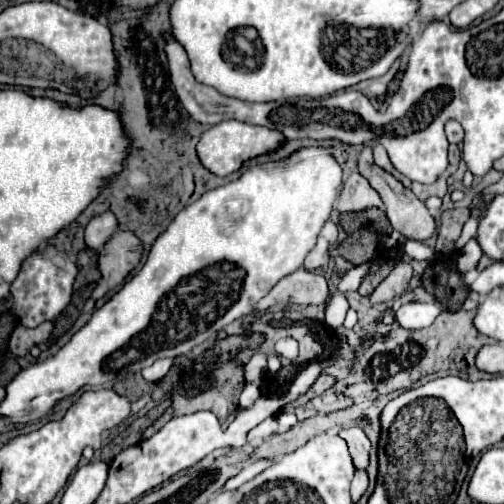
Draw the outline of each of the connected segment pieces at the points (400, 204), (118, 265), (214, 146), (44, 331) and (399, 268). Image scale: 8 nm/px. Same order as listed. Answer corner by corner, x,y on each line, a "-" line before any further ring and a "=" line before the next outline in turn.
363,147
361,153
359,153
359,171
363,177
367,177
367,181
371,183
371,187
381,195
385,207
387,207
387,217
393,225
395,231
399,231
403,237
407,239
417,239
417,241
427,241
435,235
437,231
437,225
435,225
435,219
431,217
431,213
427,211
425,203
419,201
409,189
405,189
391,173
387,173
385,169
381,169
375,161
373,161
373,151
371,147
=
117,231
99,251
99,287
93,289
93,299
101,299
115,285
123,283
129,271
139,263
143,243
133,231
=
225,121
225,123
213,125
211,129
207,129
203,133
201,143
197,145
197,151
199,151
201,163
205,167
209,167
209,171
213,171
219,177
227,177
229,173
241,169
251,159
277,151
283,141
287,141
287,137
277,129
251,125
251,123
243,123
243,121
=
45,321
45,323
41,323
41,325
35,327
35,329
27,329
27,327
17,325
17,327
13,329
13,333
11,333
9,349
11,349
17,357
25,357
33,345
39,345
39,343
43,343
43,341
49,339
51,329
53,329
53,323
51,323
51,321
=
401,261
393,267
393,271
389,273
387,279
383,279
383,283
371,293
371,303
385,303
391,301
399,295
403,295
409,289
409,281
413,277
413,269
409,263

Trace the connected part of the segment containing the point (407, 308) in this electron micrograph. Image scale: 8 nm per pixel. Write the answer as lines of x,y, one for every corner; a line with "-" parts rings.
407,303
397,311
395,317
405,329
423,329
429,327
441,311
441,303

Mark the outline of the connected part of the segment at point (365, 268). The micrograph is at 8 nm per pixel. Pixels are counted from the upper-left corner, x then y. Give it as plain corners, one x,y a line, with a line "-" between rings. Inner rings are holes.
371,261
363,263
363,265
355,265
351,271
345,273
345,277
343,277
341,283
339,283
339,289
341,289
343,293
355,293
355,291
359,289
361,281
365,279
365,275
371,273
371,267
373,267

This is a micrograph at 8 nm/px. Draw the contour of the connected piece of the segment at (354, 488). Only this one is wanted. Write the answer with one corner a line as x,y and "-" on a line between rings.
357,469
355,471
355,477
353,477
353,483
351,483
351,497
353,497
353,503
357,503
361,499
361,495
367,491
369,487
369,475
365,469

